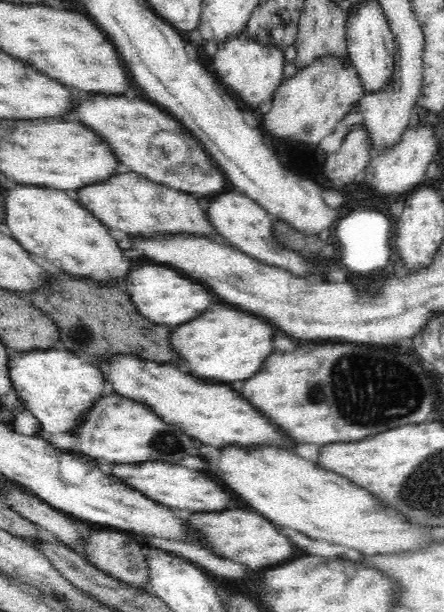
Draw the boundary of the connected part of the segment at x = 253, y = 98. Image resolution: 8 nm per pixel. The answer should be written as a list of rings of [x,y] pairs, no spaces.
[[[244,32],[218,44],[210,67],[227,91],[243,102],[245,108],[257,108],[265,100],[271,100],[284,80],[283,66],[285,66],[283,50],[277,48],[275,44],[261,44]]]

